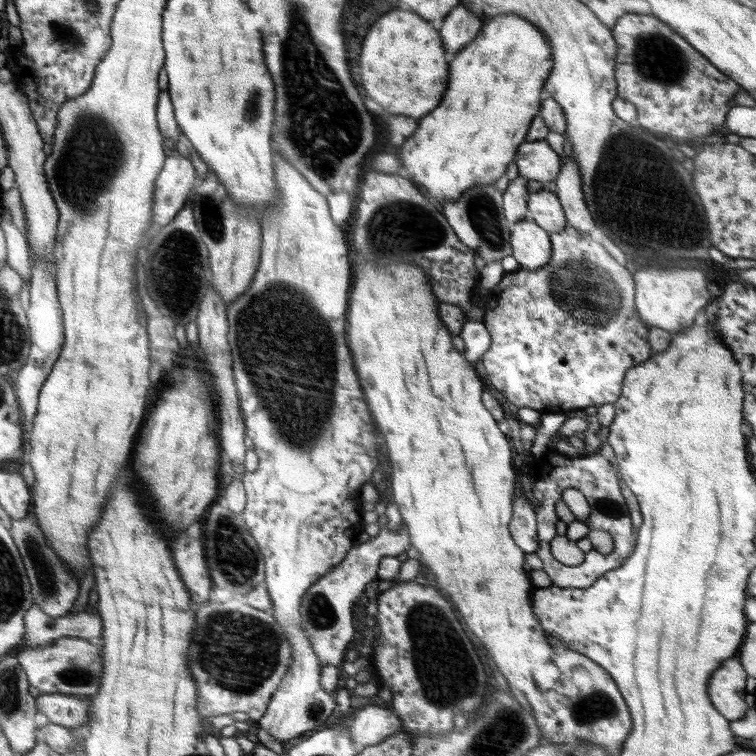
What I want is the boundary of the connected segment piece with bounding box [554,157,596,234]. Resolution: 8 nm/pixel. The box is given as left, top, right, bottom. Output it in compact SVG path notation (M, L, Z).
M566 157L566 162L561 163L554 184L556 184L554 193L561 202L567 224L577 228L581 233L592 232L596 226L590 212L586 210L581 172L574 157Z

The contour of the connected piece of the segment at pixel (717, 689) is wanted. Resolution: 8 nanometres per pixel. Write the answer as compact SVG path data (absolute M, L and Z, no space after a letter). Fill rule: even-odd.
M737 657L726 659L708 681L708 696L714 708L729 721L740 720L750 711L744 701L746 677L746 671Z

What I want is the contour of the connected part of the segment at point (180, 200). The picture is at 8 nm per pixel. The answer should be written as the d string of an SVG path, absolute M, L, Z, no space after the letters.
M170 150L153 192L153 226L168 225L184 208L192 190L197 186L194 165L175 150Z

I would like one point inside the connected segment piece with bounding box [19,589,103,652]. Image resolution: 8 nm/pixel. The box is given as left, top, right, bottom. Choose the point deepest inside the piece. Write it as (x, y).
(40, 629)

